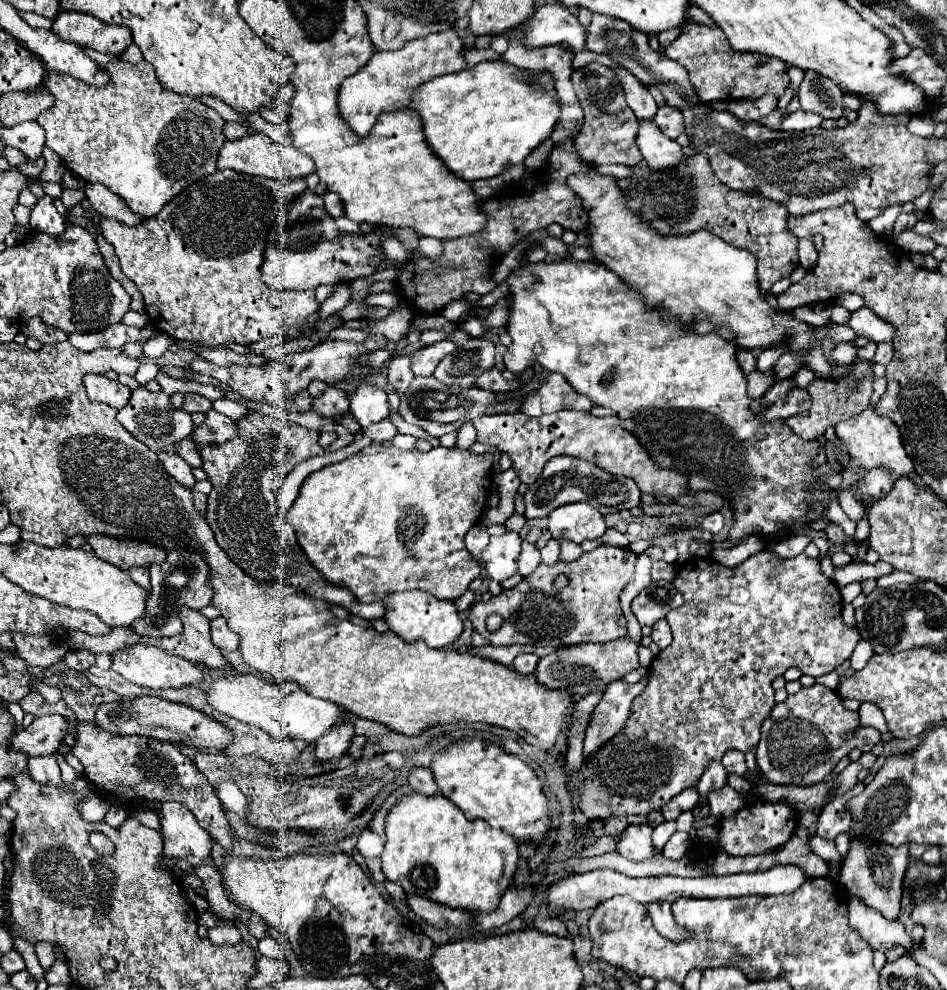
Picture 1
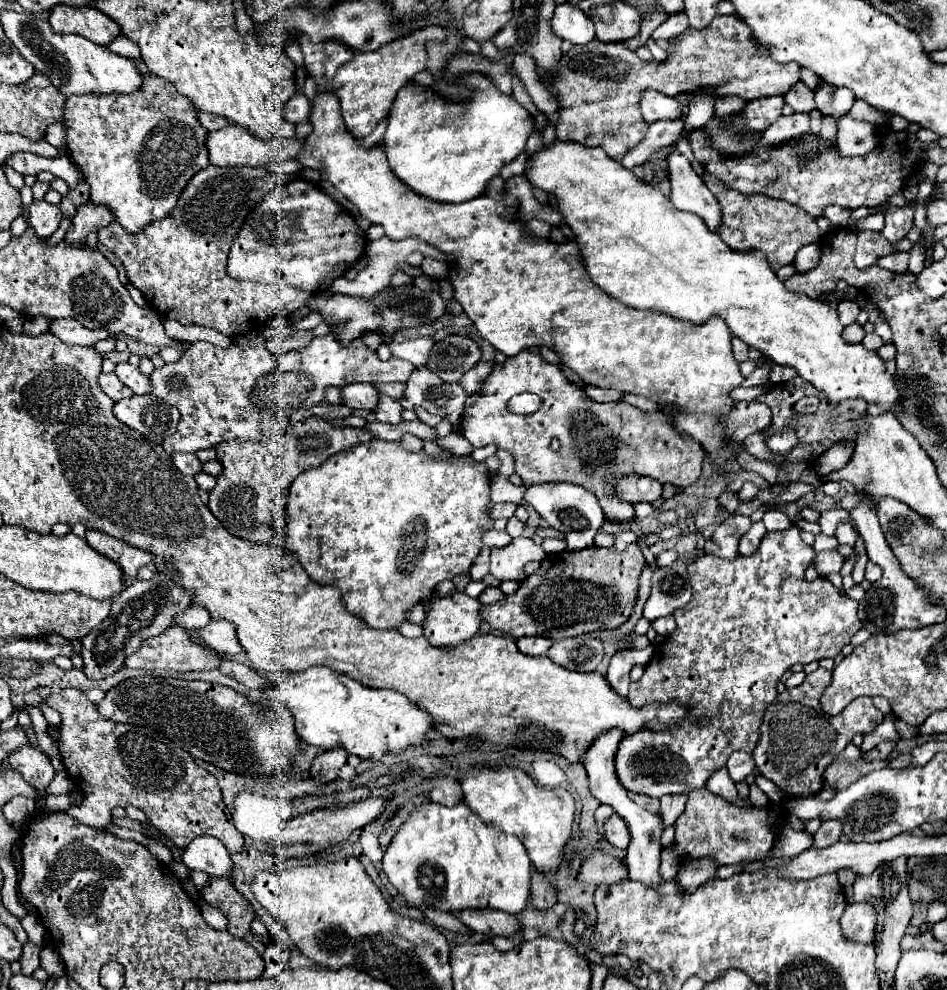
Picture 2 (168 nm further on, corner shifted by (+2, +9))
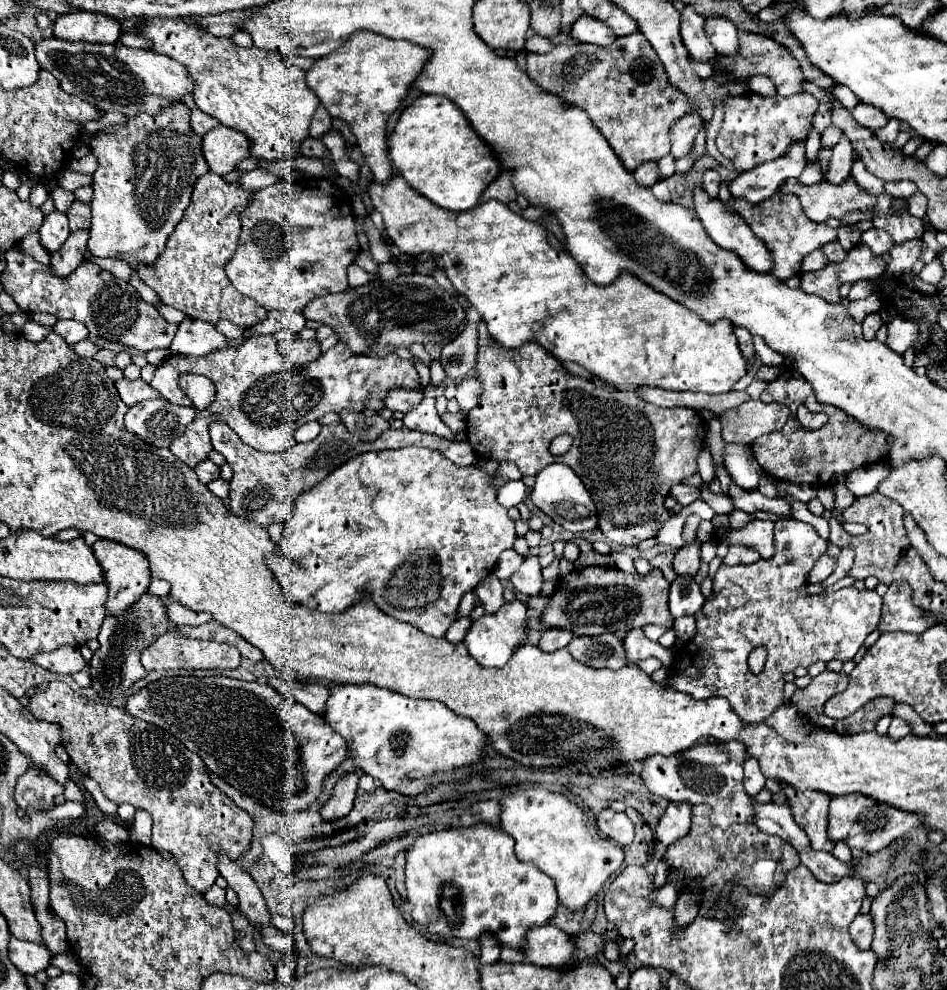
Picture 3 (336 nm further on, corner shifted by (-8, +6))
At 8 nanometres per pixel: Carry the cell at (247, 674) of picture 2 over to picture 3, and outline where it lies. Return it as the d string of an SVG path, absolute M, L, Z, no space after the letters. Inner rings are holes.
M267 679L269 685L273 685L273 689L277 689L283 695L295 697L299 699L301 705L305 705L307 709L315 711L315 713L325 713L327 709L327 697L331 695L331 689L319 683L299 683L299 681L281 681L281 679Z

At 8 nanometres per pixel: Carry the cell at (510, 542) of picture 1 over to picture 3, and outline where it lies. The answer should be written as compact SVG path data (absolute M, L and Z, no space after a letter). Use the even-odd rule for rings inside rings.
M525 557L523 565L519 567L519 571L513 573L511 583L513 583L515 591L519 591L519 593L523 593L527 597L539 595L539 591L543 587L539 557Z

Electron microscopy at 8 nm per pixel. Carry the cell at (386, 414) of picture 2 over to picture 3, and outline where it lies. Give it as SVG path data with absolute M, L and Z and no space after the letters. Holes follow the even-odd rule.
M425 397L417 407L413 407L413 411L405 413L403 423L409 429L423 431L423 433L433 433L433 435L441 435L443 439L465 439L463 433L451 431L441 421L441 417L439 417L439 413L435 409L435 397Z

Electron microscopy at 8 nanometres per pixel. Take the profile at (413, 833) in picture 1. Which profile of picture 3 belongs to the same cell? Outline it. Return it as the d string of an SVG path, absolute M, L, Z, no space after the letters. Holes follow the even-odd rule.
M475 825L475 827L453 827L453 829L447 829L447 831L439 831L439 833L429 833L429 835L421 835L415 845L407 851L407 865L405 865L405 875L407 875L407 897L413 905L413 921L419 923L419 925L425 925L429 933L437 933L437 935L443 935L443 937L461 937L461 939L473 939L473 941L479 941L481 935L485 933L493 933L497 943L503 945L503 947L511 947L511 949L525 949L525 935L529 929L537 927L537 925L547 925L547 921L555 915L555 909L559 907L559 901L557 901L557 889L555 889L555 883L553 879L549 879L543 871L539 871L537 867L529 865L529 863L523 863L515 857L515 851L513 851L515 843L513 843L513 837L511 835L505 835L503 829L495 829L495 827L489 827L489 825Z

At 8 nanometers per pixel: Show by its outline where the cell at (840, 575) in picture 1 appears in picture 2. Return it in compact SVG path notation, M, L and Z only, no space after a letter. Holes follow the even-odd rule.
M831 550L831 552L817 552L817 556L815 556L815 566L817 566L817 572L821 576L833 574L833 572L841 572L843 562L845 562L845 558L839 556L835 550Z

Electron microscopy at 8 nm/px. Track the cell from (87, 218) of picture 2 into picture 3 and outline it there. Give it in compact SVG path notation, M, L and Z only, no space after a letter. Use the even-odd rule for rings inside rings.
M89 231L71 233L69 239L63 243L61 251L57 251L57 255L51 255L51 261L49 261L51 273L57 277L71 275L77 269L77 265L83 261L87 239L89 239Z

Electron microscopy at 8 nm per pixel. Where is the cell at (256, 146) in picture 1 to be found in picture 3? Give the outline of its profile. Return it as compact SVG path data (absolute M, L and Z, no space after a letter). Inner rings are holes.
M215 127L209 133L203 135L203 157L209 165L209 169L217 175L225 175L229 171L235 169L235 163L241 159L247 159L249 155L245 155L245 135L237 135L237 131L229 129L229 127Z

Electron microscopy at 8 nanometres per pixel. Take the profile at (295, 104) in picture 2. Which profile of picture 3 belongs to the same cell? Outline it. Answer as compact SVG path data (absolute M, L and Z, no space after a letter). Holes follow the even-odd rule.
M319 107L319 111L317 111L317 115L315 115L315 119L313 119L313 123L311 123L311 137L317 137L317 139L321 139L325 133L329 133L333 129L333 123L331 123L331 115L323 109L323 107Z

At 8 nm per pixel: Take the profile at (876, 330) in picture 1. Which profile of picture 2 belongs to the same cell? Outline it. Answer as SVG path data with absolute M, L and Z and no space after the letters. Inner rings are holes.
M841 300L839 306L837 306L837 312L839 312L839 322L843 326L849 326L849 324L853 324L857 320L861 310L859 310L857 302L853 302L853 300Z

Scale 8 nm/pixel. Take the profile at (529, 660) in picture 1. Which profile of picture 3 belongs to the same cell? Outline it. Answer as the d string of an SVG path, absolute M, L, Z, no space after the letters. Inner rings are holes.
M547 629L539 641L539 647L543 651L557 651L569 645L569 641L573 639L573 635L569 635L569 631L565 629Z

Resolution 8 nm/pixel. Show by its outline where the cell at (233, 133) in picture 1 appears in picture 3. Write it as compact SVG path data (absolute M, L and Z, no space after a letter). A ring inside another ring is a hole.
M191 109L191 119L189 119L189 125L191 129L197 133L197 135L205 135L205 131L211 131L213 127L217 127L217 119L205 115L203 111L199 109Z

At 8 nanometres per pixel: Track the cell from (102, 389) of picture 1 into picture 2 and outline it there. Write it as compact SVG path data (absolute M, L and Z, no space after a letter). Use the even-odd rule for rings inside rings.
M101 374L101 376L99 376L99 386L101 386L101 390L103 390L111 400L115 400L115 402L133 396L133 392L117 378L117 374Z

